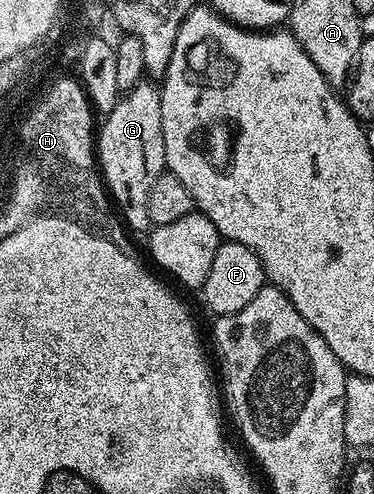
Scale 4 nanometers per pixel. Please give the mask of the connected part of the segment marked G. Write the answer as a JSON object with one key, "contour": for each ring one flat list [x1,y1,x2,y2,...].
{"contour":[[142,80,137,83,135,89,126,91,112,112,104,117,104,122,100,132,98,129,95,140,95,154,97,164,104,179,106,188,120,210,123,222,130,231,148,233,152,227,152,222,148,214,148,202,153,188,159,177,166,171,166,148,164,147,164,137,162,128,162,102,160,89,149,80]]}

